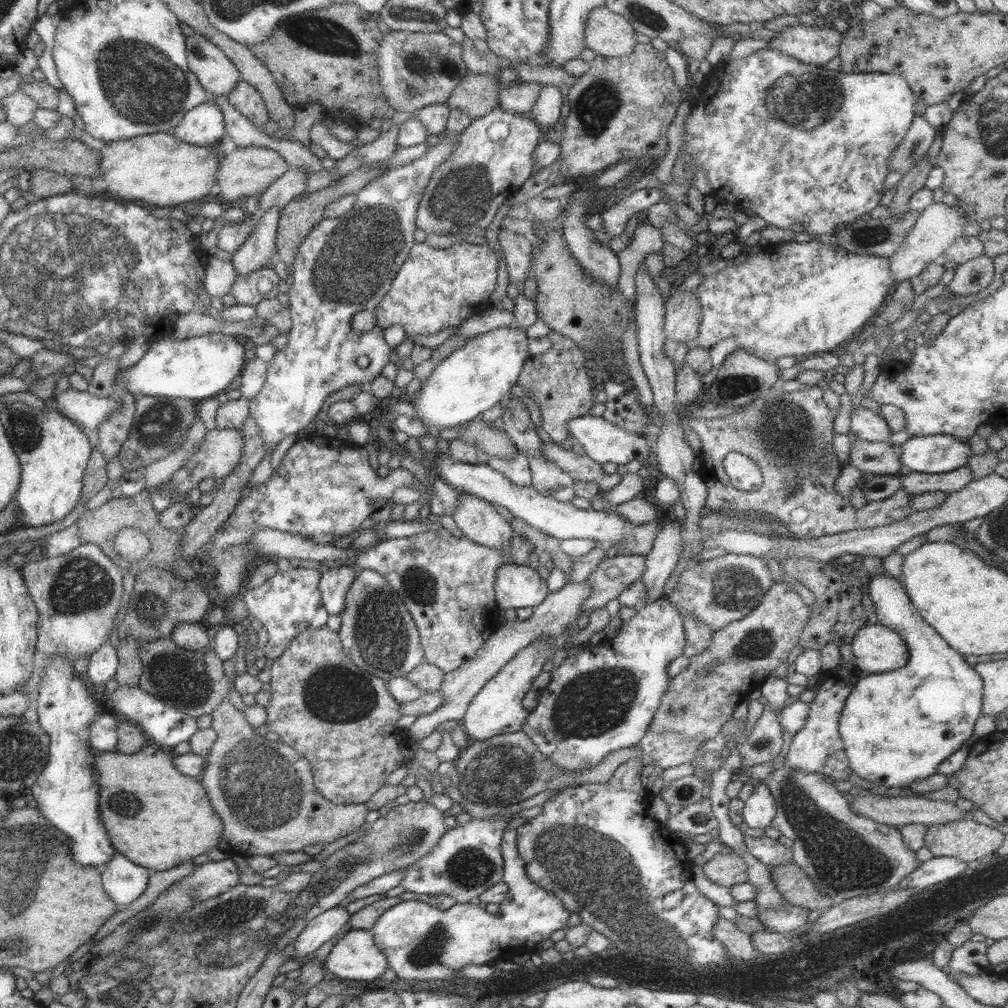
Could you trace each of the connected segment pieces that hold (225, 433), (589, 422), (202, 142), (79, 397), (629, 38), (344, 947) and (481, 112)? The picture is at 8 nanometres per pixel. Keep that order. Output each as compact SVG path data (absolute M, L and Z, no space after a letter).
M221 428L206 431L199 449L191 455L191 458L175 474L171 475L170 480L167 482L168 486L172 488L173 500L186 499L186 492L203 478L225 478L237 466L241 453L243 453L243 438L241 438L241 434L237 429Z
M577 416L567 420L567 433L573 437L573 442L579 443L583 448L583 454L600 465L613 462L617 465L625 465L632 460L641 461L647 459L653 450L653 443L647 444L646 438L641 434L629 433L611 422L603 420L601 416Z
M211 100L187 110L177 123L173 134L183 142L197 146L213 146L223 134L221 110Z
M68 388L61 393L52 389L48 404L69 421L93 430L111 413L115 413L115 409L119 411L121 402L115 402L109 397L96 398L86 391L77 392Z
M597 7L589 11L585 20L584 48L589 48L604 57L626 57L636 45L636 32L631 24L620 14L611 12L607 7Z
M349 930L333 945L324 960L327 972L347 982L373 981L388 968L385 955L367 930Z
M467 73L450 90L446 104L466 114L470 120L485 116L498 104L497 80L488 74Z

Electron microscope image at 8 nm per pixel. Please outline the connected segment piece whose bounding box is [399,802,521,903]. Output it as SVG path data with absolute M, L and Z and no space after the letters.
M518 803L505 806L509 812L508 819L503 819L503 816L489 819L472 818L466 823L447 829L427 857L407 866L405 877L399 886L405 892L412 892L417 896L435 894L453 898L456 903L476 902L487 888L501 882L503 858L500 852L500 838L505 832L507 822L521 810Z

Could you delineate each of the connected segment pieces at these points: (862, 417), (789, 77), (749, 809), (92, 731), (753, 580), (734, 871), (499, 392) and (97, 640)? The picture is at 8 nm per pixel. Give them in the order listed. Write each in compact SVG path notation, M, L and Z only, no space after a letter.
M858 406L850 416L850 431L857 440L888 443L891 432L884 418L871 410Z
M753 48L752 53L741 60L728 60L712 66L708 76L700 87L693 89L690 113L687 115L684 128L685 155L683 168L692 169L695 174L700 170L712 188L714 197L722 198L720 202L731 203L739 211L749 208L766 223L786 228L795 232L806 232L811 237L825 238L837 232L836 226L841 222L850 223L859 218L861 214L871 212L879 205L884 190L884 180L889 173L888 160L893 149L901 142L915 114L913 106L917 100L915 93L909 88L902 76L897 73L845 73L838 69L829 69L823 65L815 66L803 64L793 60L790 56L783 56L772 48Z
M761 781L761 785L753 787L751 794L744 800L741 811L742 822L749 828L767 828L775 816L775 801L769 789Z
M109 711L100 712L89 725L90 747L96 752L116 750L116 721L118 716Z
M727 553L722 557L698 561L695 566L687 565L680 573L677 585L664 598L681 616L689 613L715 632L751 612L772 584L763 558Z
M735 853L715 854L702 865L705 878L716 886L731 887L747 882L747 868L743 860Z
M517 325L488 330L469 337L465 346L448 354L427 378L427 383L411 398L417 421L437 430L451 429L481 416L511 391L523 363L530 354L525 328Z
M83 543L61 556L23 563L20 573L38 614L35 651L43 652L47 658L59 654L73 660L80 655L90 656L100 648L100 644L109 636L108 632L111 631L112 620L123 592L122 569L107 554L96 544Z

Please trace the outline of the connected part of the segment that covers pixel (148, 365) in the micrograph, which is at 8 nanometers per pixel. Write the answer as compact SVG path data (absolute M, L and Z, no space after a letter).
M207 333L191 338L175 340L163 336L156 341L151 341L145 354L131 368L116 373L114 385L125 387L125 391L135 398L139 397L168 397L187 399L189 402L203 401L215 398L224 392L230 382L241 374L243 366L243 347L237 342L238 336L223 333Z

